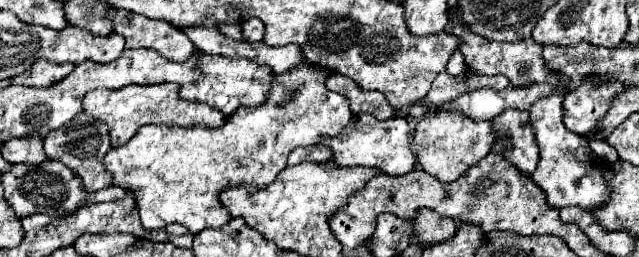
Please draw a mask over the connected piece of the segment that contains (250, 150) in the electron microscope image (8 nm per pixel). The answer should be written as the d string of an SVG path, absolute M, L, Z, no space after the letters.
M320 66L300 68L300 72L288 72L288 76L276 74L272 82L272 92L260 108L242 106L234 114L230 114L220 128L208 128L208 126L182 128L176 124L142 126L126 146L112 148L104 158L104 164L108 172L112 172L116 186L122 186L138 194L136 204L144 228L154 230L174 222L186 226L192 234L204 228L222 228L230 222L228 210L220 208L218 202L218 196L224 188L230 186L258 188L270 184L284 170L288 156L294 148L318 144L326 136L338 136L342 128L350 122L352 112L348 108L346 96L328 92L320 76L324 76L324 68Z

